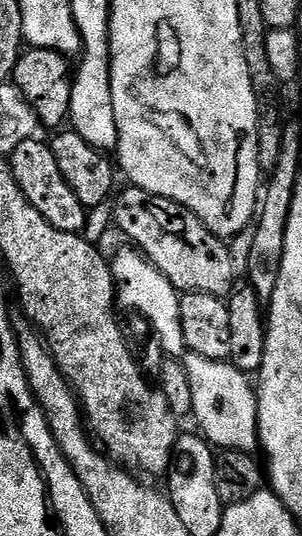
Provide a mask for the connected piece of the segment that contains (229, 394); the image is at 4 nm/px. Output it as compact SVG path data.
M126 248L116 255L115 261L113 257L118 304L122 308L124 305L127 309L136 309L145 320L151 321L154 336L162 343L164 354L171 359L181 358L193 386L193 421L203 428L202 436L220 450L240 449L242 453L254 454L260 448L259 399L252 378L234 369L227 361L205 359L188 351L181 331L180 290L175 289L138 249Z

